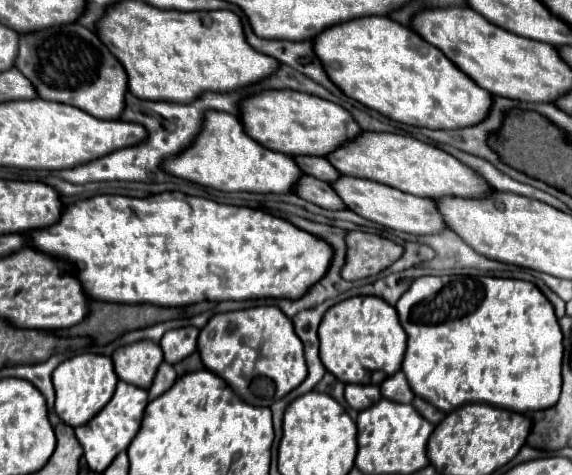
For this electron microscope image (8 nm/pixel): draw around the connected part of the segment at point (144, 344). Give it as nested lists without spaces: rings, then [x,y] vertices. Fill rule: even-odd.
[[[136,341],[130,345],[122,345],[112,353],[114,369],[118,379],[148,389],[156,375],[156,369],[164,361],[160,345],[154,341]]]

